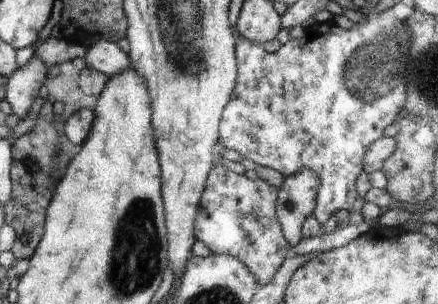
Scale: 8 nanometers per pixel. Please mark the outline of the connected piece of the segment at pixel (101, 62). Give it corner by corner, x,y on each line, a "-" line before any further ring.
101,40
88,48
84,56
86,66
110,76
126,72
130,66
129,54
114,42

